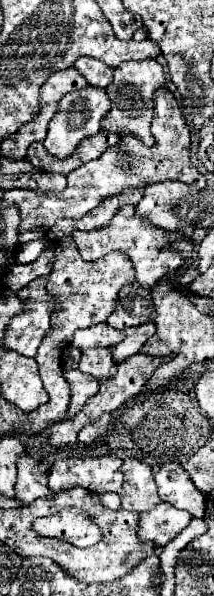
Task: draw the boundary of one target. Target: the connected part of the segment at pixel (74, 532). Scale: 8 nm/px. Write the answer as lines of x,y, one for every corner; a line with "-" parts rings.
61,509
55,515
35,519
33,527
43,537
59,537
77,547
91,547
103,537
87,513
75,509

